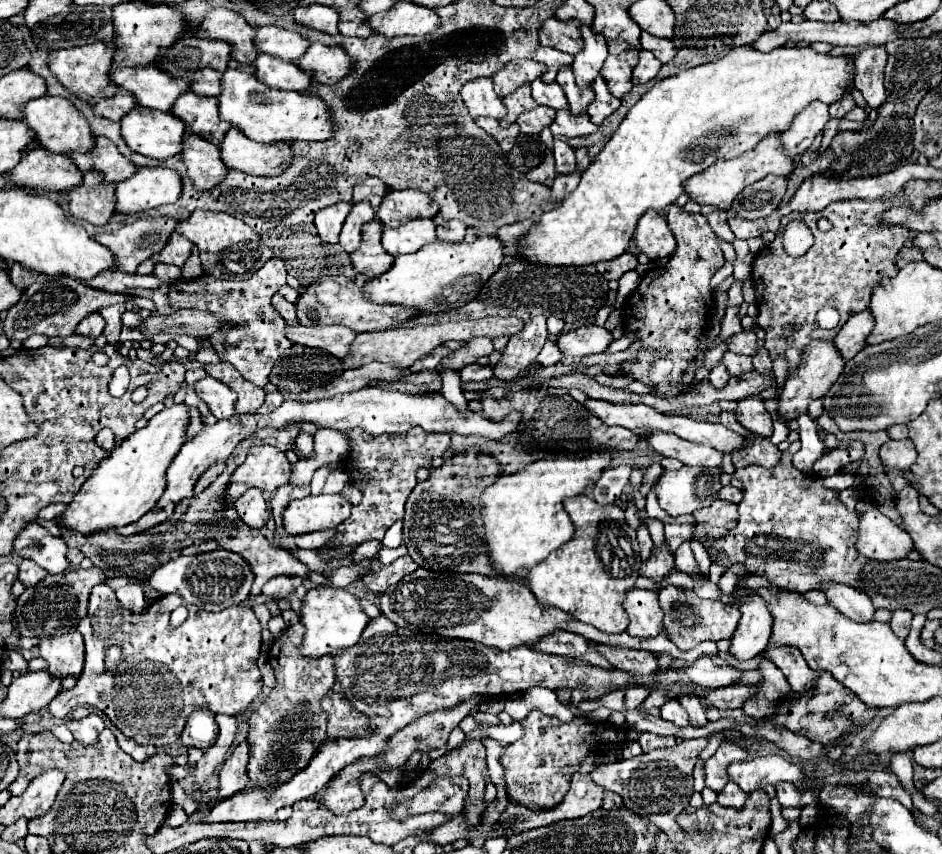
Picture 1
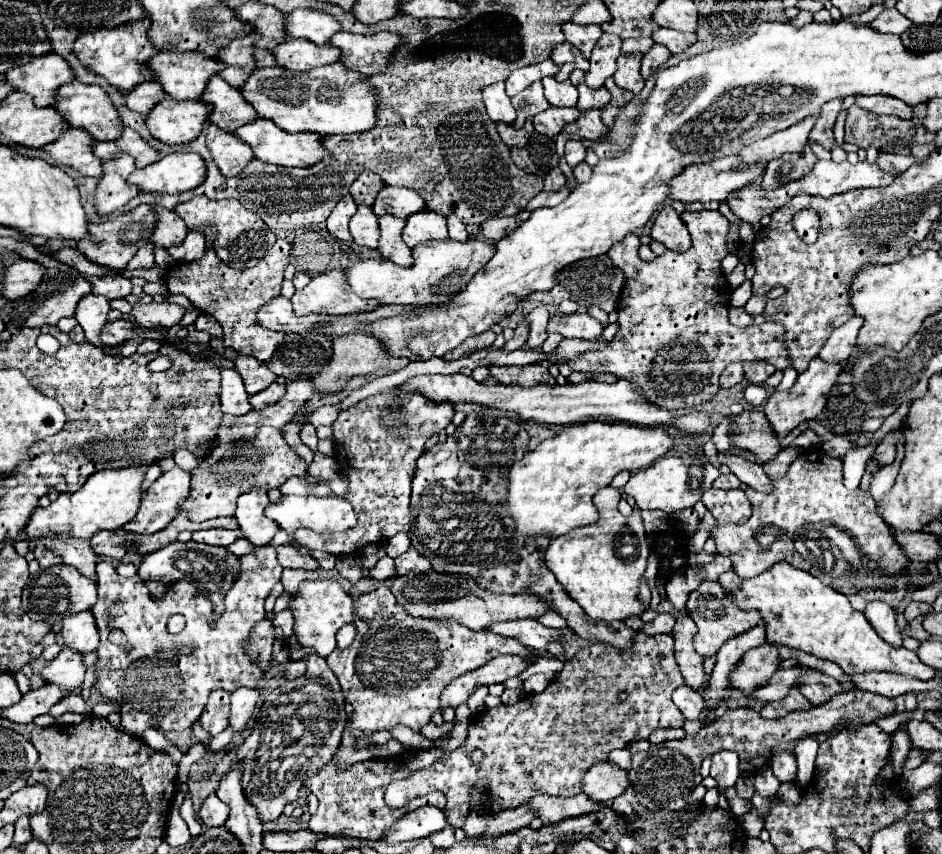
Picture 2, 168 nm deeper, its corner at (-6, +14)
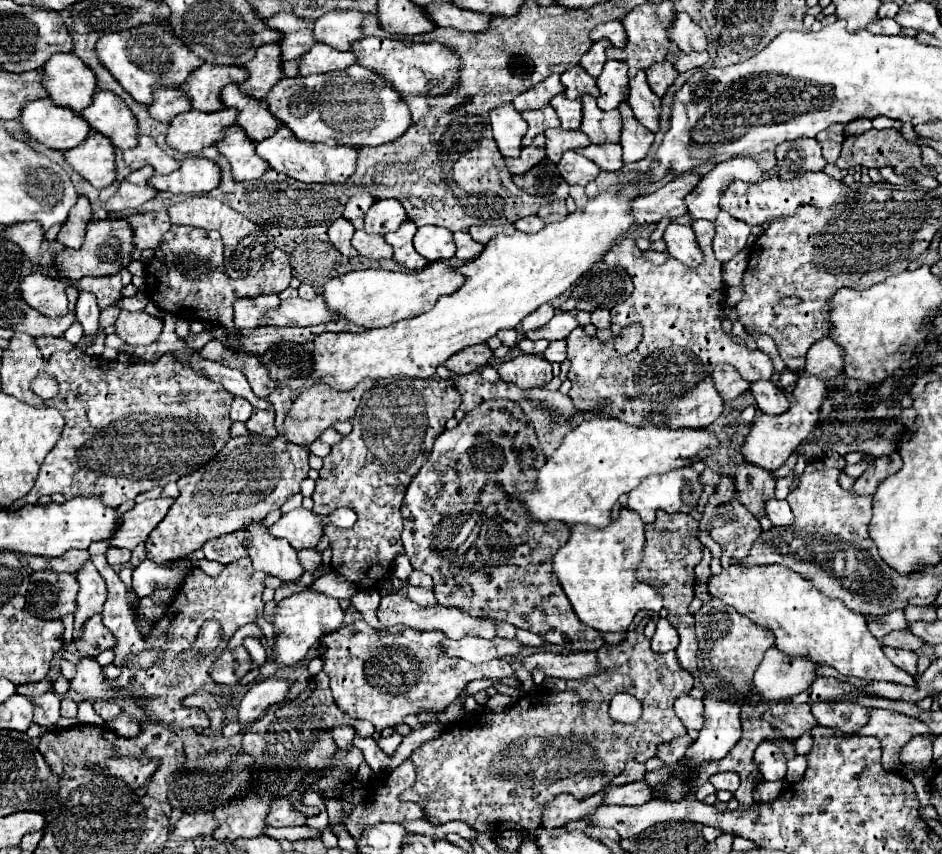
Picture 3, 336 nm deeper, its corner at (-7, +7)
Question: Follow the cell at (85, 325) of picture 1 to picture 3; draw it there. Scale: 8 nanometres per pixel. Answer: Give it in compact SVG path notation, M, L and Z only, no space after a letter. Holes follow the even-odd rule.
M80 293L76 303L76 319L82 323L84 335L90 339L90 345L96 341L96 335L100 331L98 317L100 317L100 307L96 297L92 297L90 293Z

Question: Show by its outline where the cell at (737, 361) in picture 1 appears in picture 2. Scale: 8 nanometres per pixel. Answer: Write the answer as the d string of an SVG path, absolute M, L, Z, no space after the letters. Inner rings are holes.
M743 362L745 368L745 380L757 386L763 386L765 380L775 372L773 366L767 366L767 362L755 362L755 366L751 366L749 362Z

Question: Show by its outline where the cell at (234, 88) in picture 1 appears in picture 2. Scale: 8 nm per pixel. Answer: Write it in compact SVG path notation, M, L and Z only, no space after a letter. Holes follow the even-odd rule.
M341 62L313 68L309 72L293 72L287 68L257 68L241 88L245 100L257 110L259 118L273 120L289 134L317 132L321 136L367 132L377 126L379 90Z

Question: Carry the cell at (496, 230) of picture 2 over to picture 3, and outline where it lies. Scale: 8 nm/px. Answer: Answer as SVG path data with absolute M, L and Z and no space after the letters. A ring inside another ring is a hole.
M474 225L474 227L470 227L470 235L472 235L474 241L486 245L496 235L496 229L494 227L486 227L486 225Z

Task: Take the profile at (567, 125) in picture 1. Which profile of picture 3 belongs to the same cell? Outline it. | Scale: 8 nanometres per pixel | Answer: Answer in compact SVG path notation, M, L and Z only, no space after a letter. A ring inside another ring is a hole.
M606 141L604 145L588 145L584 149L578 149L584 157L594 161L600 169L606 171L620 171L622 169L622 145L612 145Z

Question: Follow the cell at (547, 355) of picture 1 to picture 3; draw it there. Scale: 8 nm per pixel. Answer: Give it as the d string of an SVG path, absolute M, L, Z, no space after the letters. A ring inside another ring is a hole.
M552 341L544 351L544 357L550 363L562 363L566 359L566 341Z

